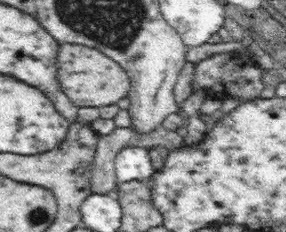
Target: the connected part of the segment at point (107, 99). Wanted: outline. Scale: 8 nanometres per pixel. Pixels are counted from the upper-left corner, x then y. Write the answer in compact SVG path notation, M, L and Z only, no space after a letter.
M61 43L60 58L58 58L58 66L60 66L60 88L64 90L64 94L68 94L68 98L76 104L76 106L95 106L105 107L116 104L118 100L122 100L131 87L131 79L114 60L110 60L108 56L104 56L102 52L94 50L94 48L86 48L86 46L64 46Z

